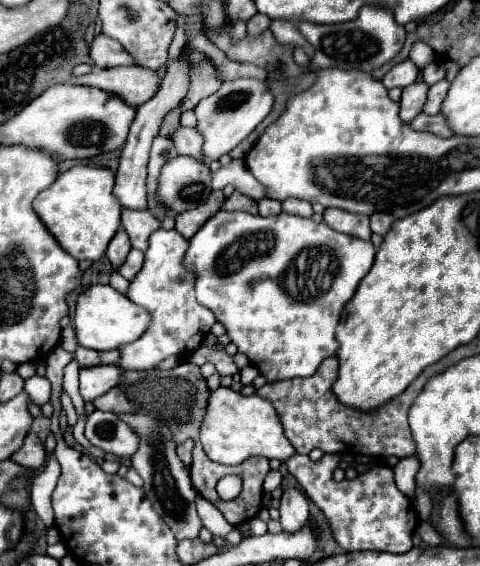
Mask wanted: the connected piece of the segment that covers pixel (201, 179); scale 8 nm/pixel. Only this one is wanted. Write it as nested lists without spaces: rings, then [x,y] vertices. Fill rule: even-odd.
[[[175,156],[159,172],[157,194],[175,214],[195,208],[211,194],[211,172],[191,156]]]

